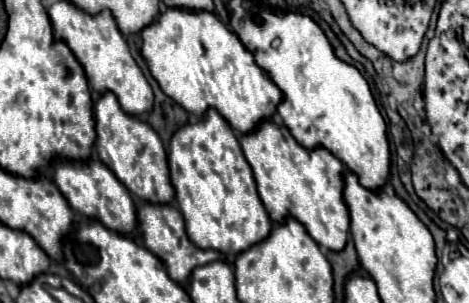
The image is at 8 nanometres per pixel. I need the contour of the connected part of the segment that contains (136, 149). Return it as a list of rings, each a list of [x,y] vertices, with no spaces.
[[[105,93],[95,103],[95,129],[97,129],[97,141],[95,149],[115,177],[139,199],[153,205],[171,203],[175,197],[175,189],[169,179],[169,165],[167,165],[167,153],[159,139],[159,135],[143,121],[139,121],[133,115],[127,115],[113,93]]]

